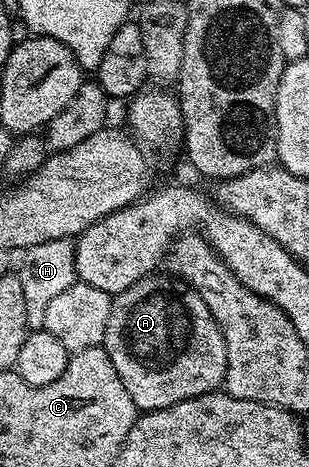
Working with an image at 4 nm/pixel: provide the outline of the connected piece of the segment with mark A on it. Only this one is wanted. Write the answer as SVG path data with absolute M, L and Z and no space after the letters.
M156 277L139 279L136 285L132 285L118 295L113 296L104 344L108 357L112 357L112 365L116 365L116 373L120 373L120 381L124 381L124 389L128 389L128 397L132 397L132 401L138 406L139 412L142 413L168 409L180 401L188 401L192 397L207 395L209 391L219 390L226 381L226 346L224 345L224 337L220 333L218 322L212 317L208 305L204 305L200 293L196 293L189 283L183 283L177 277L165 277L166 279L154 278Z

